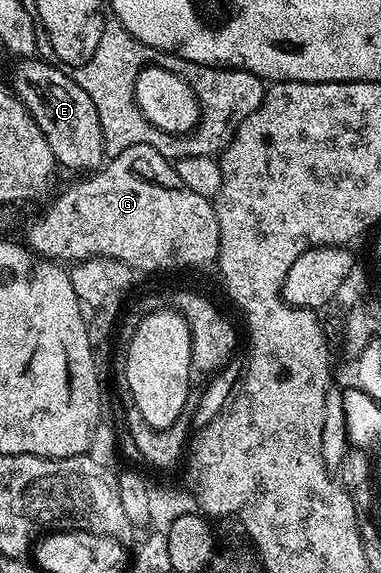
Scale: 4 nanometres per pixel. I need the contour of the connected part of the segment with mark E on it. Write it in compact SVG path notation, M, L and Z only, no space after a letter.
M27 59L19 63L22 65L16 70L22 88L20 98L24 109L32 115L38 130L42 130L61 169L73 168L74 171L84 174L99 169L105 163L106 153L100 138L100 123L90 96L77 86L71 75L64 74L61 67L58 69L39 60Z

